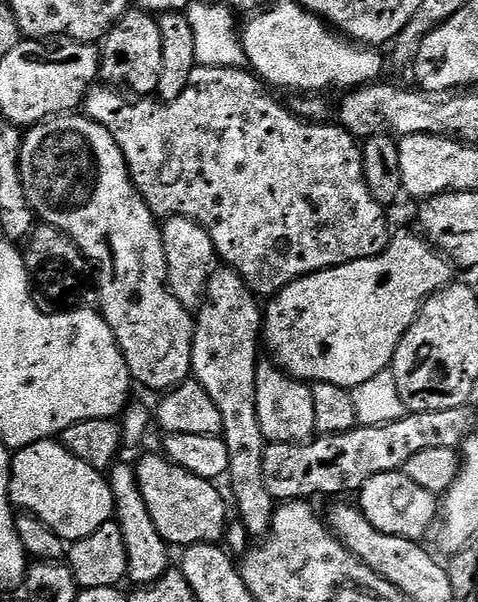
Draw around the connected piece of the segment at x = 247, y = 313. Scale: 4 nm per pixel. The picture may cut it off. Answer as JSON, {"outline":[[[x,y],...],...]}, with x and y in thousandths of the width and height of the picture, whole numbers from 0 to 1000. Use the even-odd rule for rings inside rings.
{"outline":[[[475,444],[446,445],[431,470],[427,502],[406,520],[400,625],[427,645],[431,656],[448,663],[456,689],[464,689],[464,724],[473,749],[481,749],[473,787],[475,797],[485,797],[481,832],[513,882],[536,892],[527,895],[550,894],[561,884],[573,850],[569,824],[565,816],[556,816],[556,802],[548,796],[548,756],[556,734],[540,704],[536,674],[536,608],[548,598],[544,580],[548,586],[546,502],[498,450]]]}

